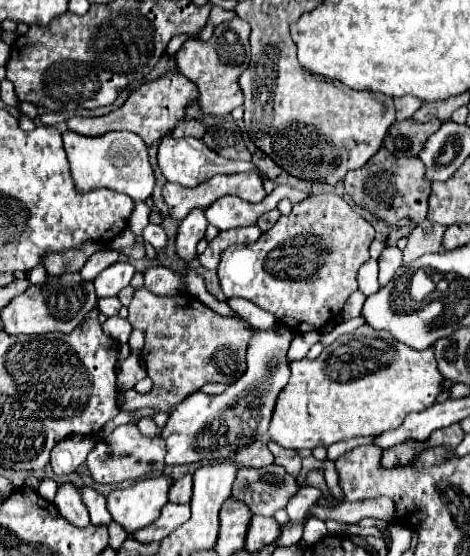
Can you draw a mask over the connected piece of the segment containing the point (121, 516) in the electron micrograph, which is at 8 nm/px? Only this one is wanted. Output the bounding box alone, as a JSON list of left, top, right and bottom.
[108,472,174,534]

